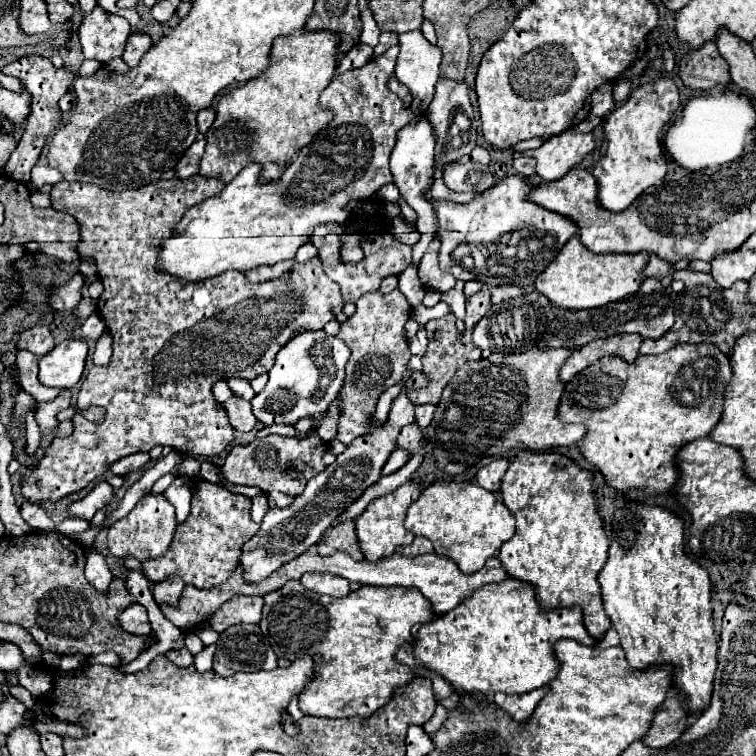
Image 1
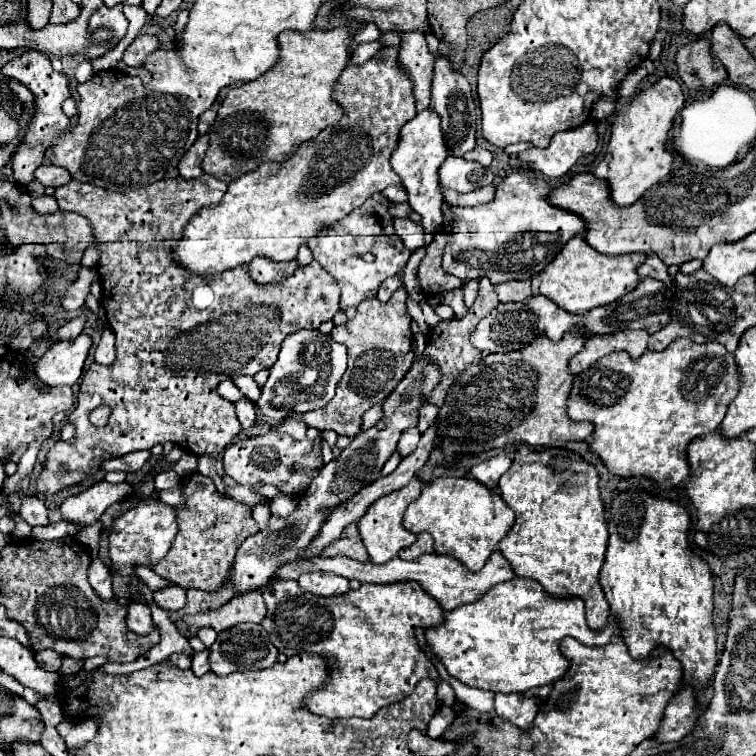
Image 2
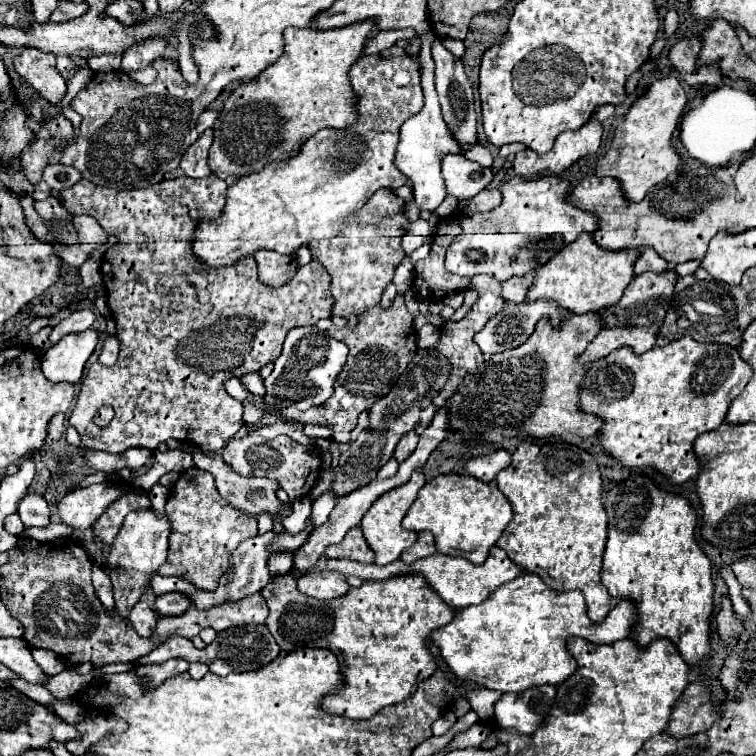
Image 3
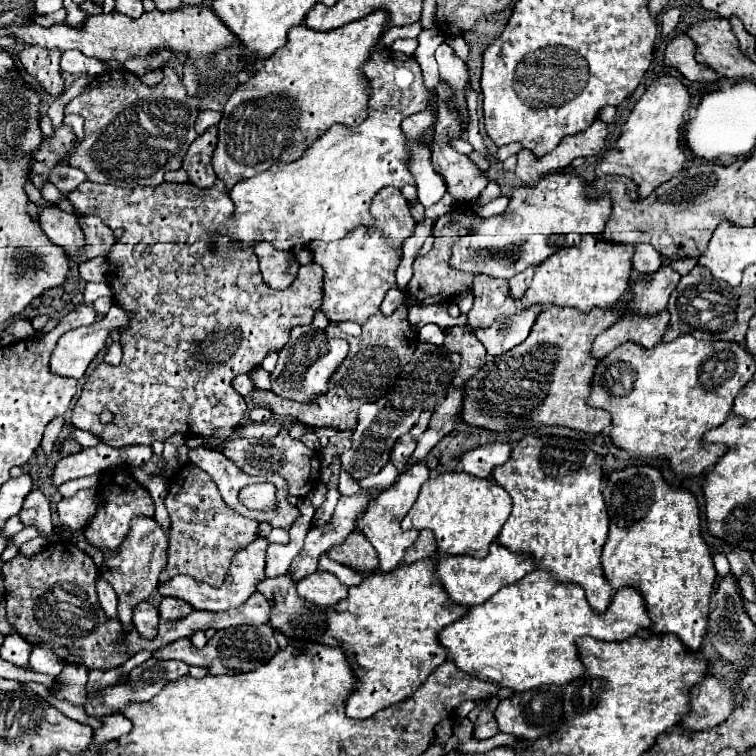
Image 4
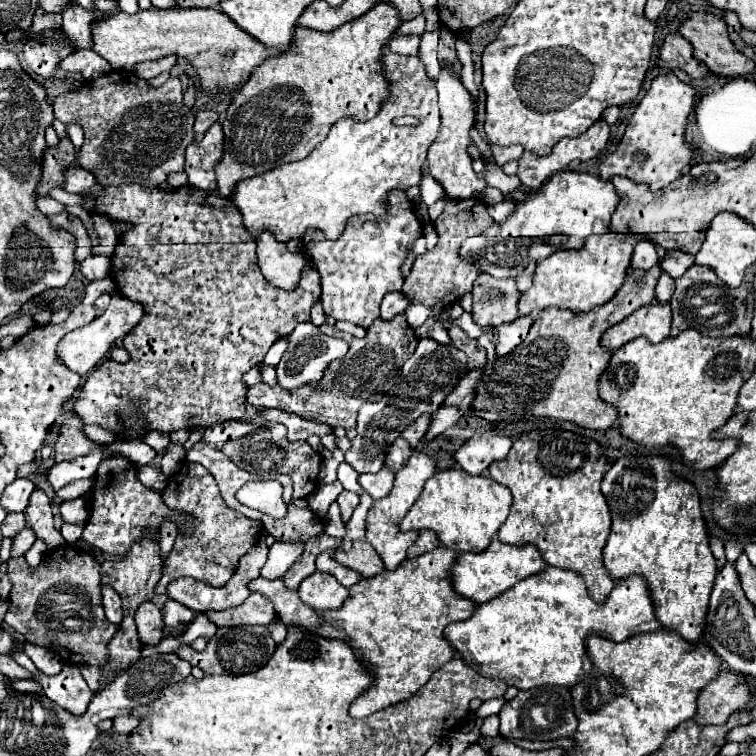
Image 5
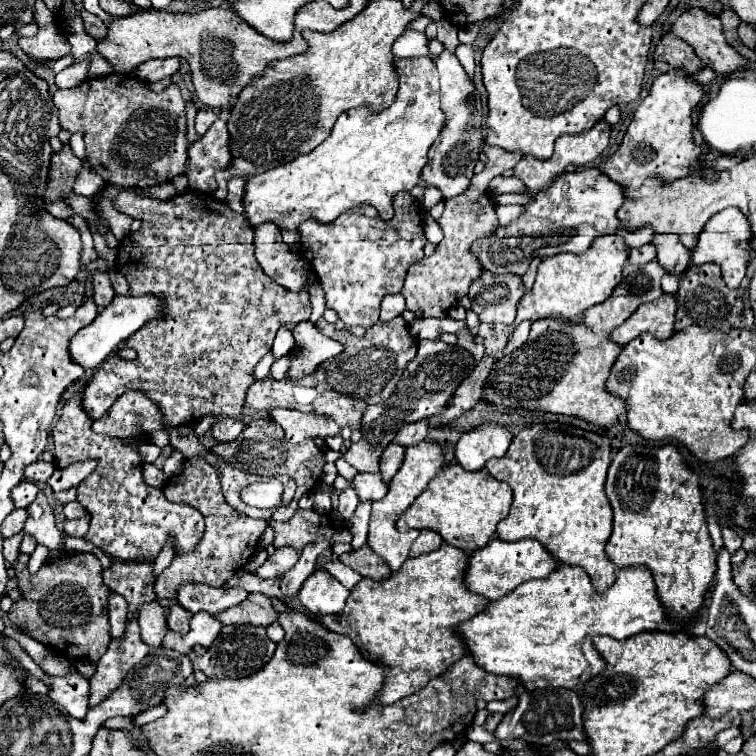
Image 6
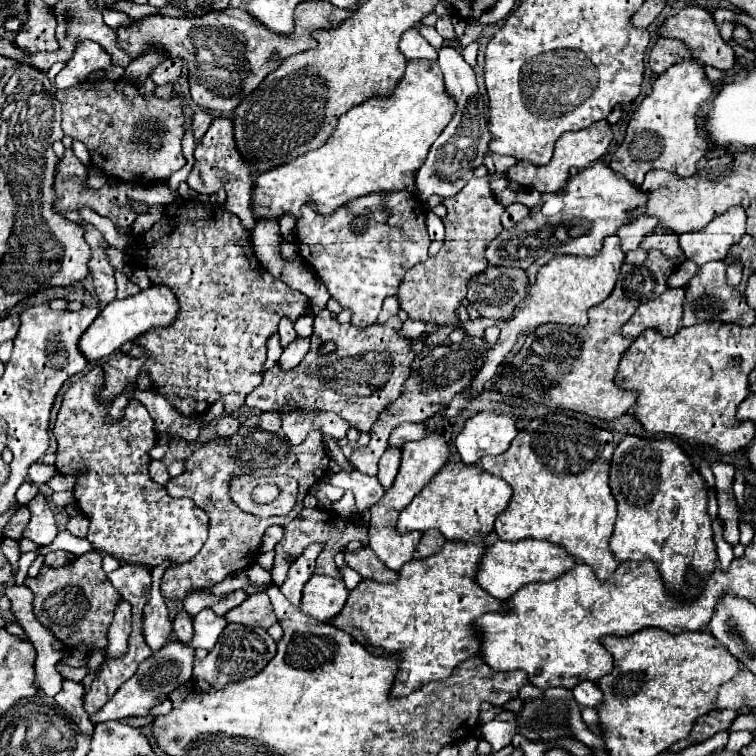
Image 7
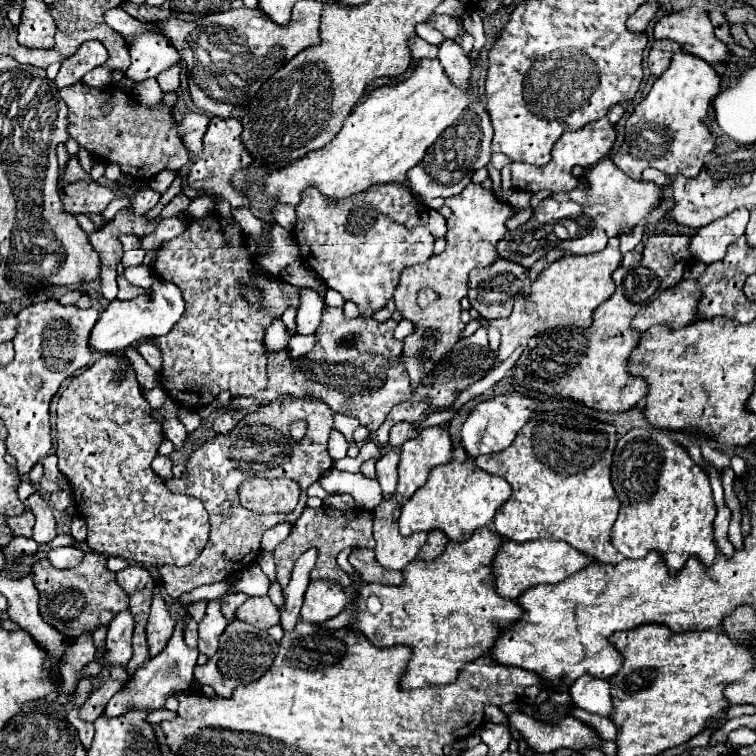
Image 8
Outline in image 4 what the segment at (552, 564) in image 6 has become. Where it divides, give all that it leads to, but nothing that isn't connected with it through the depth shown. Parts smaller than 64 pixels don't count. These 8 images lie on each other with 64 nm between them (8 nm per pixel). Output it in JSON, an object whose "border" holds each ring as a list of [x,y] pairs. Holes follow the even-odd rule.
{"border":[[[492,542],[490,550],[484,558],[474,558],[474,556],[444,556],[438,562],[438,576],[440,582],[444,584],[446,592],[456,600],[464,602],[468,606],[476,606],[486,602],[490,596],[494,596],[500,588],[518,582],[526,574],[536,570],[536,560],[532,554],[516,554],[510,552],[506,546]]]}

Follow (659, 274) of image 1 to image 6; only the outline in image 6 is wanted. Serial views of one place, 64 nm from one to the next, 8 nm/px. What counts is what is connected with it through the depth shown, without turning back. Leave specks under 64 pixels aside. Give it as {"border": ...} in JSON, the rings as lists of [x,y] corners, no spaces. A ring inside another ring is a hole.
{"border":[[[646,244],[646,246],[640,246],[640,248],[634,248],[630,250],[630,256],[628,256],[628,262],[630,264],[646,264],[650,260],[656,258],[656,248]]]}

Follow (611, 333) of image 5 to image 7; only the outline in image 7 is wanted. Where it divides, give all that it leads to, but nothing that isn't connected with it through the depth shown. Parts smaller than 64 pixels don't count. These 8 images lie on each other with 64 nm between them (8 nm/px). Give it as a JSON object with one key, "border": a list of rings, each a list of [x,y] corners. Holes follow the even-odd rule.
{"border":[[[668,288],[656,300],[642,304],[636,314],[624,324],[622,334],[636,338],[646,328],[658,328],[664,336],[672,336],[680,330],[684,314],[684,288]]]}

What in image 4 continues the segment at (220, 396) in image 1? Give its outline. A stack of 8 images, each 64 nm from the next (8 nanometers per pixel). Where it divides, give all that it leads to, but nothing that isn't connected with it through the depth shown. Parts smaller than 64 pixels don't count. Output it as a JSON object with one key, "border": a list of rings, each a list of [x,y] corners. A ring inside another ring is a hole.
{"border":[[[242,374],[242,376],[238,376],[236,382],[234,382],[234,388],[236,388],[244,398],[246,398],[246,396],[252,392],[252,388],[254,388],[250,374]]]}

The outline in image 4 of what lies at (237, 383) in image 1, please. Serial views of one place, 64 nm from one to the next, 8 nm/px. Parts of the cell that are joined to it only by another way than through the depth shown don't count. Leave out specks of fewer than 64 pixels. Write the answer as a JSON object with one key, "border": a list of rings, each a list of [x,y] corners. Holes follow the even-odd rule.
{"border":[[[260,366],[260,368],[256,368],[256,370],[252,370],[252,372],[250,372],[250,376],[252,376],[252,380],[254,380],[254,386],[256,386],[256,388],[264,388],[264,390],[268,390],[268,388],[272,386],[270,372],[266,372],[262,366]]]}

